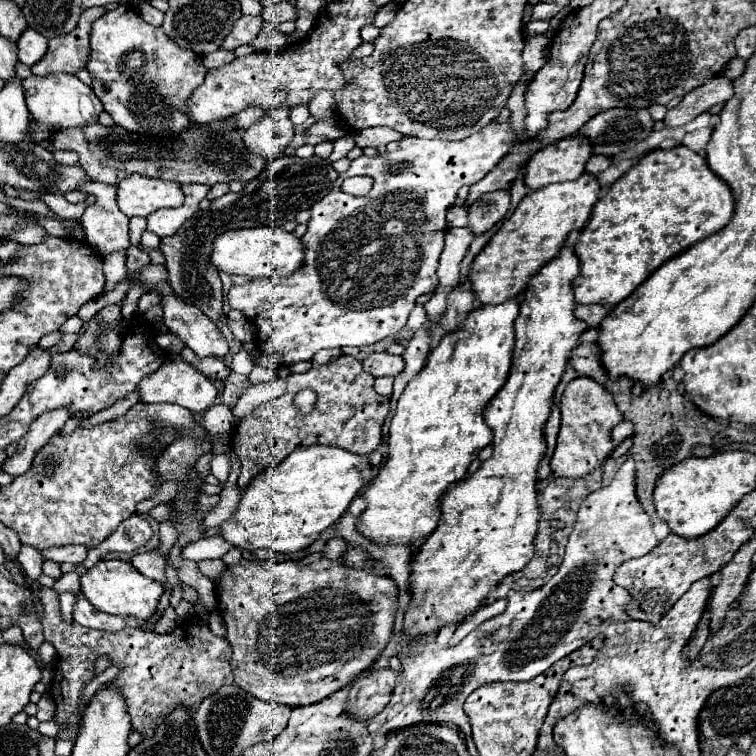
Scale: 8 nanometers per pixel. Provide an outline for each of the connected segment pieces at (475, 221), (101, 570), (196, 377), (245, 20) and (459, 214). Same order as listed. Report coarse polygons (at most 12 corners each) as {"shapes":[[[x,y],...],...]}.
{"shapes":[[[509,190],[481,196],[469,206],[475,236],[495,226],[511,204]],[[99,560],[81,592],[101,612],[149,620],[165,592],[125,560]],[[181,356],[139,382],[143,404],[213,406],[215,384]],[[241,16],[223,40],[225,50],[251,44],[261,30],[259,16]],[[467,206],[447,212],[449,226],[467,226]]]}

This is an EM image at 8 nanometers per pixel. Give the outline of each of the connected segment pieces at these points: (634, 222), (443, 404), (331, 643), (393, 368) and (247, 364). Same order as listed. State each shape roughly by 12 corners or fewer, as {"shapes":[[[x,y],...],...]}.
{"shapes":[[[687,146],[651,150],[575,242],[577,304],[617,306],[723,230],[733,194]],[[517,298],[479,306],[405,388],[357,530],[413,546],[493,440]],[[341,560],[217,578],[235,684],[287,706],[385,650],[397,586]],[[371,354],[363,360],[365,372],[375,378],[397,376],[403,358]],[[239,350],[233,356],[231,370],[249,374],[253,368],[251,354]]]}

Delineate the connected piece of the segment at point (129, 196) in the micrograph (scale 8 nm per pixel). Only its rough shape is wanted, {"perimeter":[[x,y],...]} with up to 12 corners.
{"perimeter":[[129,176],[117,206],[129,218],[183,204],[175,182]]}

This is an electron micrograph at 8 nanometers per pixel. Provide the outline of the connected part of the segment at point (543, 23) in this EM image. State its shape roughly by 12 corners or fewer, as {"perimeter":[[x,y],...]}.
{"perimeter":[[531,20],[525,26],[527,36],[545,34],[551,20]]}

